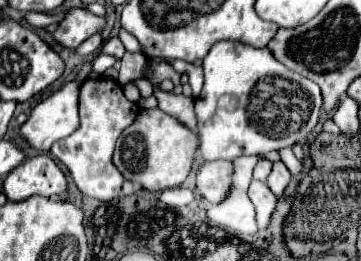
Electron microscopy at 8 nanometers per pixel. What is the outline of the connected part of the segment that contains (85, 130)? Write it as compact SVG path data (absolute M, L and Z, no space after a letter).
M84 80L80 88L80 128L50 148L52 156L58 158L70 170L74 184L84 196L102 202L120 196L122 174L112 162L112 152L118 136L126 126L134 122L136 114L138 106L126 100L126 96L122 94L122 86L114 84L114 80Z

